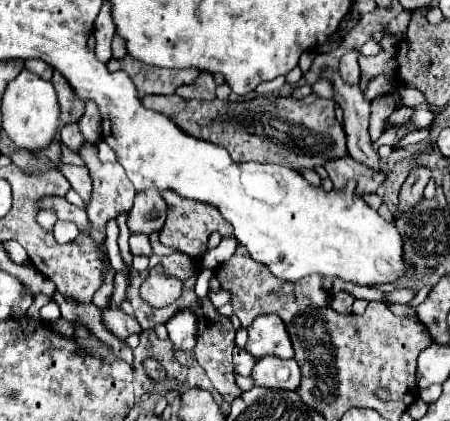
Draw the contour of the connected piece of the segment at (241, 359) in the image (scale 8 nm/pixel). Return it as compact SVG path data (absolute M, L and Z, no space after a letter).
M240 348L234 350L234 374L248 376L254 368L254 362L256 362L256 358L252 354L248 354L246 350L240 350Z

